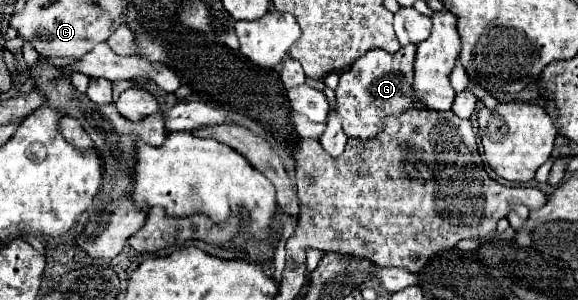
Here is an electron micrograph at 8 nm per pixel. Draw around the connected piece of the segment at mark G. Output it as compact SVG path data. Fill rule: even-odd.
M405 45L397 53L387 53L383 49L367 51L365 57L341 73L341 81L335 89L337 95L337 115L343 123L343 131L353 139L375 139L385 127L385 121L399 117L409 109L423 109L423 103L413 91L413 63L417 45Z

